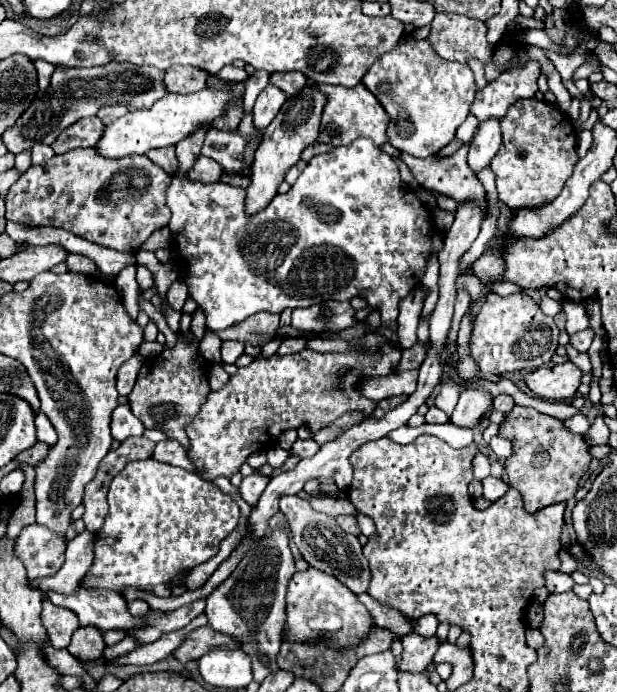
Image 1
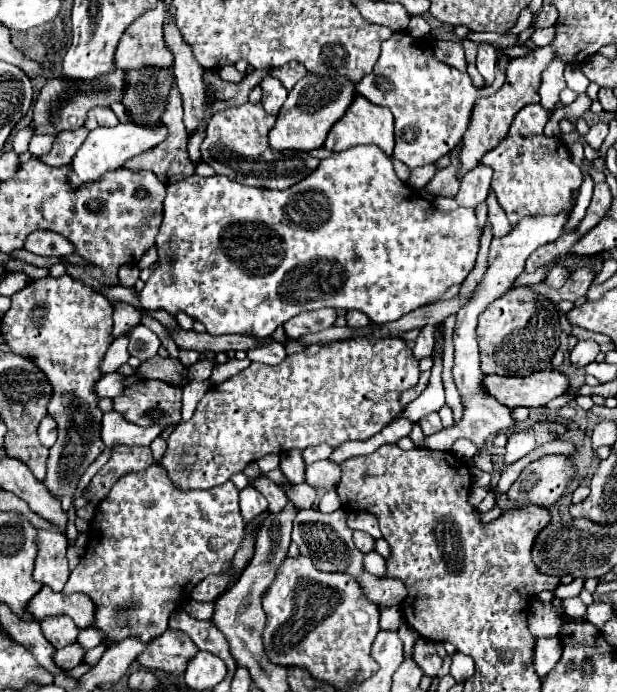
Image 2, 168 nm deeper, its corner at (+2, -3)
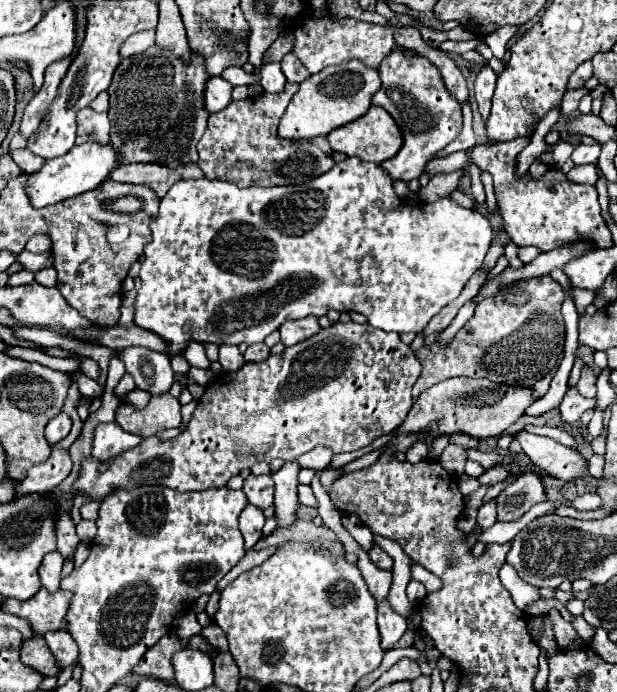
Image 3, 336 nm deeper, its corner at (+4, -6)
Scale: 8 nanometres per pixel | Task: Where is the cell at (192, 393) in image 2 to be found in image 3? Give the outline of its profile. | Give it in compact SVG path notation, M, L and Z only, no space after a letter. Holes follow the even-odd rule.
M100 423L94 429L92 457L100 459L100 461L108 461L108 459L116 457L116 453L136 447L140 441L142 441L142 437L122 431L120 425L116 425L116 423Z

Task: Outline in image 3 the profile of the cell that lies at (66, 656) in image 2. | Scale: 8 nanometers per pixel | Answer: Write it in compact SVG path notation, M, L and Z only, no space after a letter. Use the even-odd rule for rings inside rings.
M34 635L22 643L20 661L32 669L36 669L40 675L58 675L56 661L44 641L42 635Z

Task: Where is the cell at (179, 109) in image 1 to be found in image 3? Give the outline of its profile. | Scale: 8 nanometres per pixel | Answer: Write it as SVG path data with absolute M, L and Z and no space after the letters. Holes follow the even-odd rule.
M84 143L72 147L64 157L54 157L52 161L44 161L42 169L28 175L26 181L26 193L32 205L36 209L60 203L64 199L76 197L80 193L96 189L102 181L108 179L110 171L116 167L116 151L110 145L98 145L98 143Z

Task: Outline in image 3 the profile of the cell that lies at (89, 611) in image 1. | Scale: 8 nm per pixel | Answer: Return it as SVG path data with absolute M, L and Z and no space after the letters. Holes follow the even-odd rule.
M44 587L28 601L12 601L4 599L2 609L26 619L34 635L44 635L48 631L66 629L64 615L70 605L70 593L58 589L56 593L48 593Z

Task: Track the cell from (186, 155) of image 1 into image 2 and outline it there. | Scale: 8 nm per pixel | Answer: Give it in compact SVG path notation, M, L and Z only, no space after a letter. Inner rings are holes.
M168 22L164 28L166 46L174 52L174 74L178 82L178 90L184 102L184 126L188 130L188 138L204 124L206 114L206 92L202 82L202 66L192 56L190 46L178 34L174 22Z

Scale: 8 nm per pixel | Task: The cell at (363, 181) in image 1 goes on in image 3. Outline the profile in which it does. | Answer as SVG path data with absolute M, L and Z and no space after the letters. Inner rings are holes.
M348 157L340 163L336 163L328 173L316 177L310 181L310 187L304 185L304 191L294 191L288 187L248 187L240 189L230 181L210 181L206 177L202 179L188 179L178 181L170 187L166 197L160 201L160 213L150 225L152 229L152 241L144 247L144 261L140 267L140 289L136 293L134 301L134 323L142 329L148 329L164 339L168 345L166 355L182 355L182 349L190 341L198 341L202 345L216 343L216 345L252 345L264 341L272 331L276 331L284 321L300 319L300 317L320 317L326 315L330 309L336 311L356 311L362 313L368 323L382 331L396 331L396 333L422 333L430 319L440 313L442 307L446 307L450 301L454 301L460 291L464 289L466 281L472 277L476 269L480 269L488 247L492 243L492 227L490 221L474 211L458 205L450 195L442 197L434 203L418 203L408 205L404 199L398 199L394 195L392 181L388 173L382 171L382 167L374 163L364 163L356 157Z

